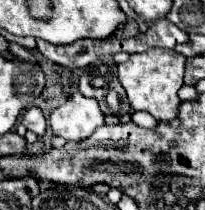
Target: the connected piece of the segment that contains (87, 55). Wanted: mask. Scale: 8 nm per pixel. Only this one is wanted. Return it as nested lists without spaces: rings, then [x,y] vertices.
[[[37,40],[37,52],[61,66],[81,68],[101,60],[103,40],[79,40],[69,46],[57,46],[45,40]]]

